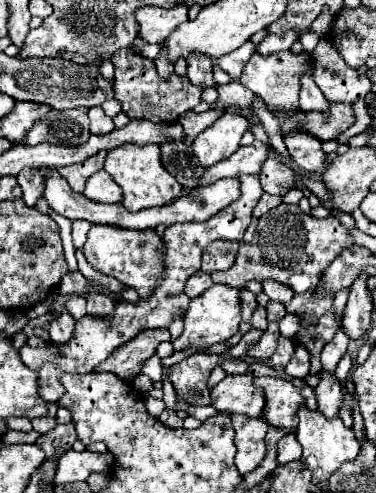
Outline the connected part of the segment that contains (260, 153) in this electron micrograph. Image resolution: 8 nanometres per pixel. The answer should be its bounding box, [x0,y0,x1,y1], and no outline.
[198,140,272,186]

